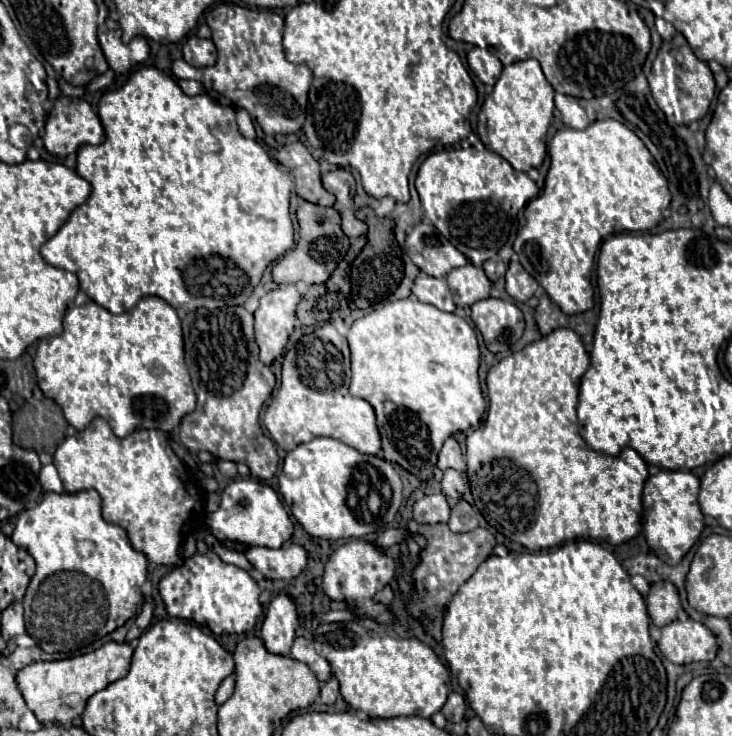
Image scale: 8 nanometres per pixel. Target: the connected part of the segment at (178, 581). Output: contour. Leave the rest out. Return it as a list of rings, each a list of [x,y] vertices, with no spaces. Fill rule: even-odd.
[[[212,550],[184,560],[178,568],[160,580],[158,590],[170,616],[206,624],[214,634],[248,632],[262,614],[262,604],[258,602],[261,589],[256,580],[246,570],[222,562]]]

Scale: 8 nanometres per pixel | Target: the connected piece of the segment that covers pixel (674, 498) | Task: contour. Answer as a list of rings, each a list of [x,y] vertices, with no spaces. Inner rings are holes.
[[[660,470],[650,476],[644,486],[644,536],[652,552],[666,564],[676,566],[682,556],[696,544],[702,528],[704,514],[698,506],[698,478],[688,470]]]

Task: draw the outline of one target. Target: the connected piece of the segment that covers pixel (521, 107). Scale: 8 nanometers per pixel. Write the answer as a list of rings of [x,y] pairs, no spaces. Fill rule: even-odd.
[[[522,60],[506,66],[494,84],[492,94],[478,114],[478,136],[484,146],[512,164],[514,170],[538,168],[546,156],[546,134],[554,112],[554,90],[544,78],[540,62]]]

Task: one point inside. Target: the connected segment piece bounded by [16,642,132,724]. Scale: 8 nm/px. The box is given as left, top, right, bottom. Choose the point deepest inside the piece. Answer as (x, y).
(57, 691)

